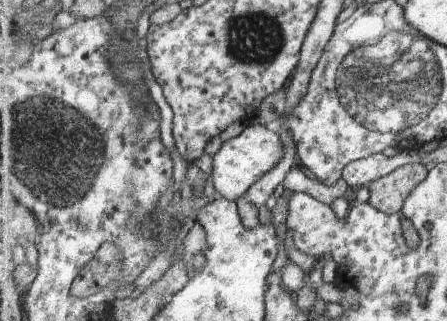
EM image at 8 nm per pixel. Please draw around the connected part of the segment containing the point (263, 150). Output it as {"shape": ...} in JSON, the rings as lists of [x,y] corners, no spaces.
{"shape":[[[246,124],[238,136],[223,142],[222,148],[213,156],[211,176],[217,193],[230,202],[238,202],[283,159],[284,153],[279,131],[271,131],[261,124]]]}

